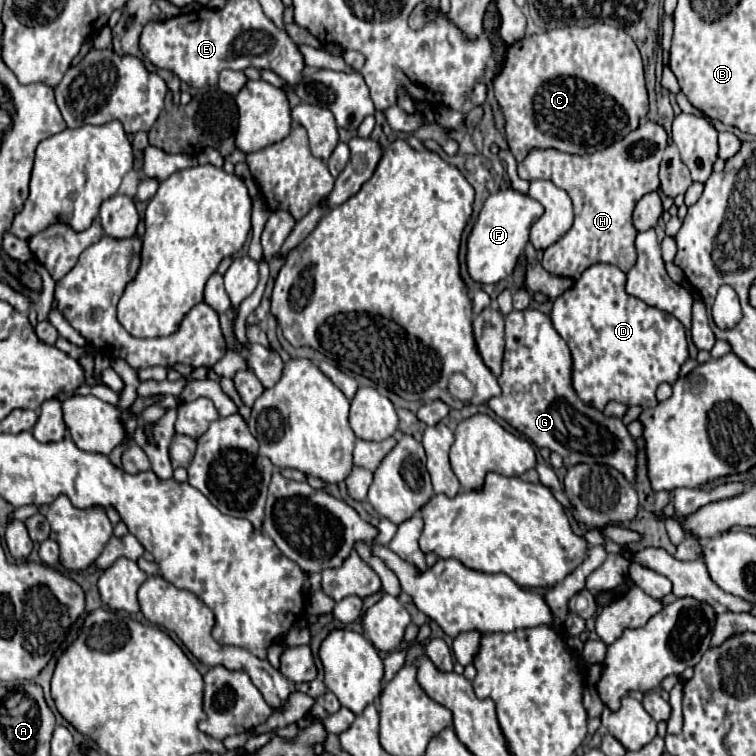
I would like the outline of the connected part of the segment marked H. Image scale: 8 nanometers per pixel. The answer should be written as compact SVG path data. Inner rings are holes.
M643 120L637 130L627 134L621 142L611 144L607 150L597 150L595 154L567 154L559 150L531 150L523 162L517 164L517 174L525 180L549 180L555 186L567 190L567 194L573 198L575 206L575 222L571 230L557 240L553 246L549 246L543 254L543 268L555 276L567 276L567 278L577 278L585 268L589 268L595 262L607 262L623 272L629 272L635 264L637 252L635 252L635 236L637 230L631 222L631 214L635 204L647 194L659 188L659 162L663 156L663 150L667 148L667 132L663 126Z

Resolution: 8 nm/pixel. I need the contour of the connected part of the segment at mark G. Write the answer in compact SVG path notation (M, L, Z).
M513 310L505 316L505 360L503 374L499 376L501 396L495 396L487 402L487 406L513 428L517 428L527 440L531 440L537 448L549 448L557 452L565 466L575 466L579 462L587 464L607 464L619 470L627 480L633 482L635 476L635 442L627 432L627 426L619 418L607 418L603 412L585 406L571 386L571 352L559 332L553 328L547 314L541 310Z

